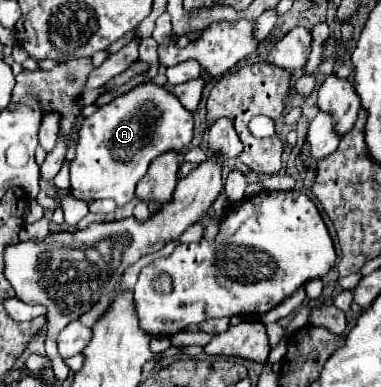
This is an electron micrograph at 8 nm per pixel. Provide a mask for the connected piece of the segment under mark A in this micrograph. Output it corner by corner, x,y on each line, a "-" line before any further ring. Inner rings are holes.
140,84
124,96
116,96
82,124
76,158
70,162
70,194
84,202
112,198
118,206
128,204
148,164
172,148
182,150
188,146
192,130
192,114
164,86

